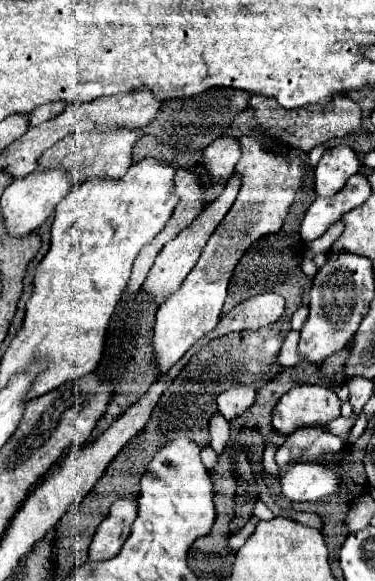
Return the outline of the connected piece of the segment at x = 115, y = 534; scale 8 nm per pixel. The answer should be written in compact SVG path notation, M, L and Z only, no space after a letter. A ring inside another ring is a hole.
M117 500L109 516L101 522L91 546L89 560L109 560L117 556L125 536L131 532L131 524L137 518L137 500Z

